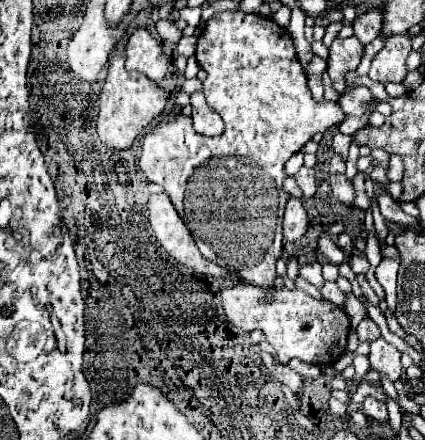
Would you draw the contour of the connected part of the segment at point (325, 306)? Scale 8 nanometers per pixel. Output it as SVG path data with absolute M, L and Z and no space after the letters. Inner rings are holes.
M234 285L222 291L226 317L242 331L260 329L266 341L274 347L280 363L288 363L292 357L314 365L334 365L346 351L350 319L346 311L332 301L314 299L300 289L286 287L254 287L254 285ZM254 293L254 295L252 295ZM256 297L256 301L254 301Z

